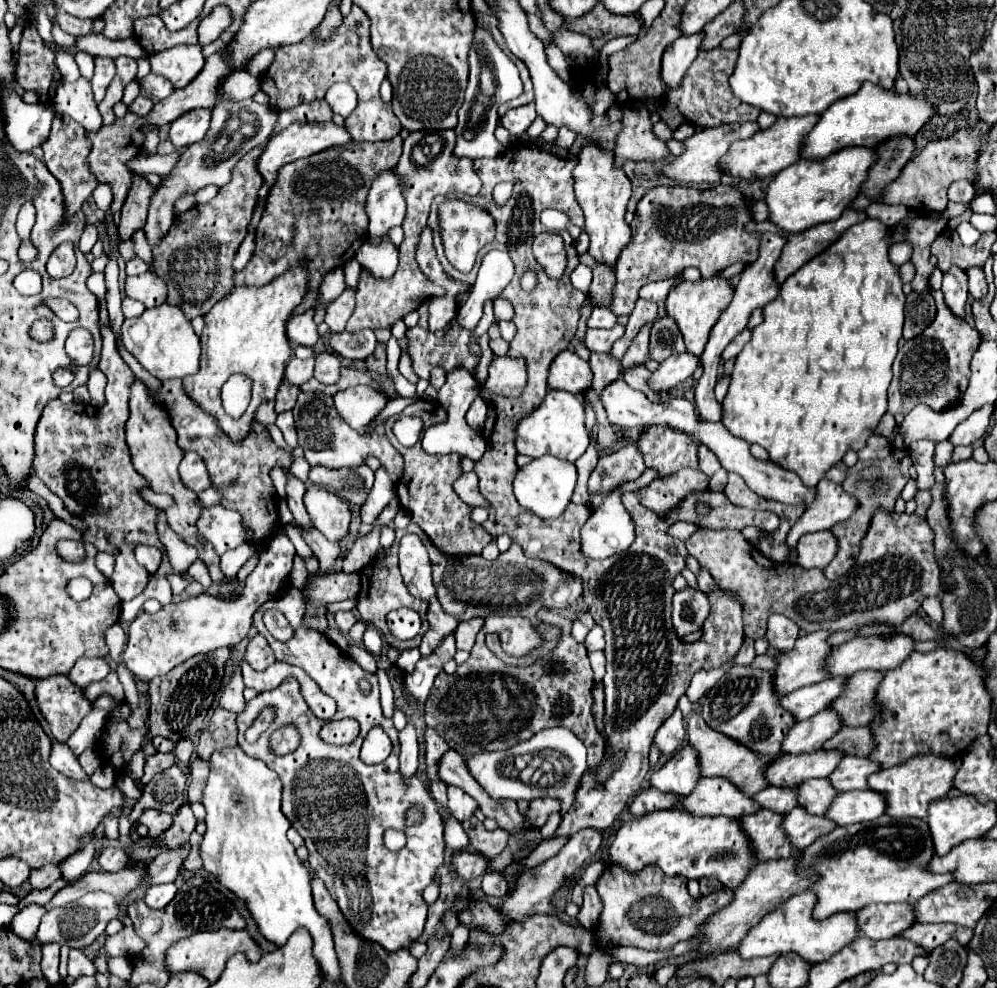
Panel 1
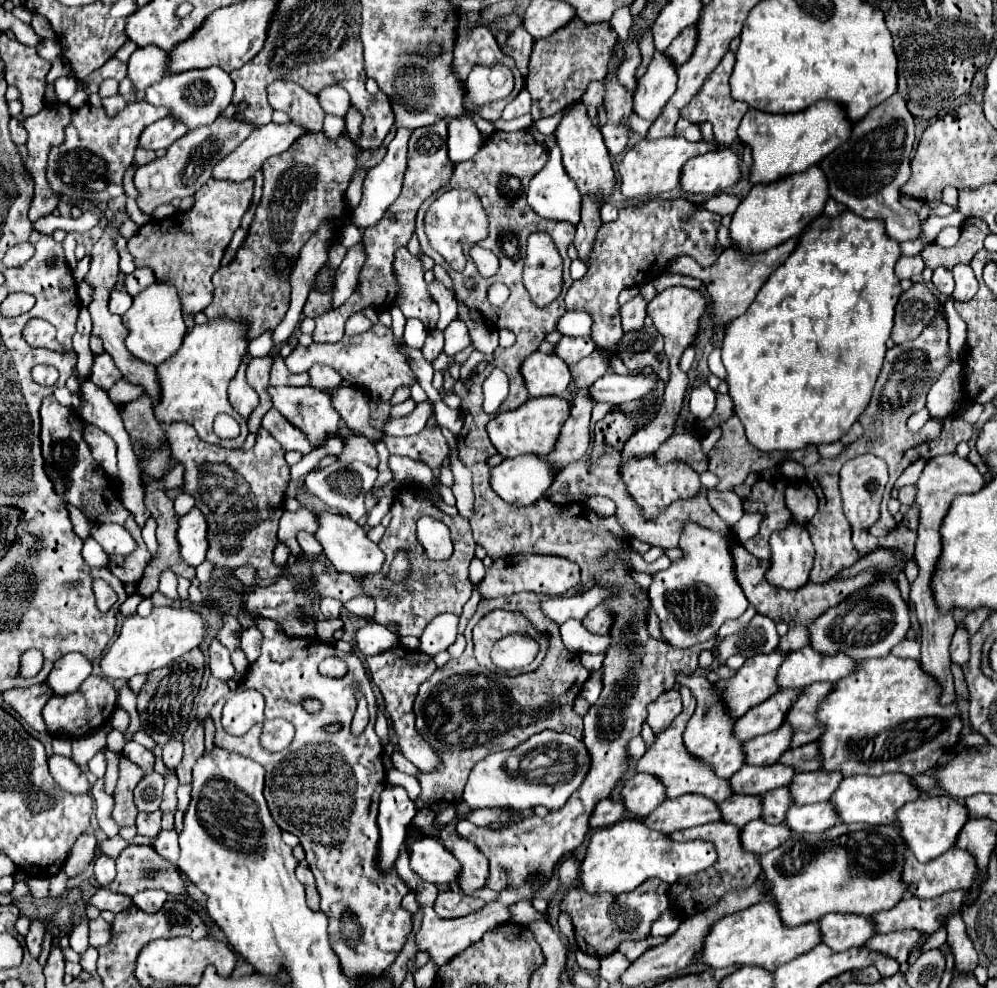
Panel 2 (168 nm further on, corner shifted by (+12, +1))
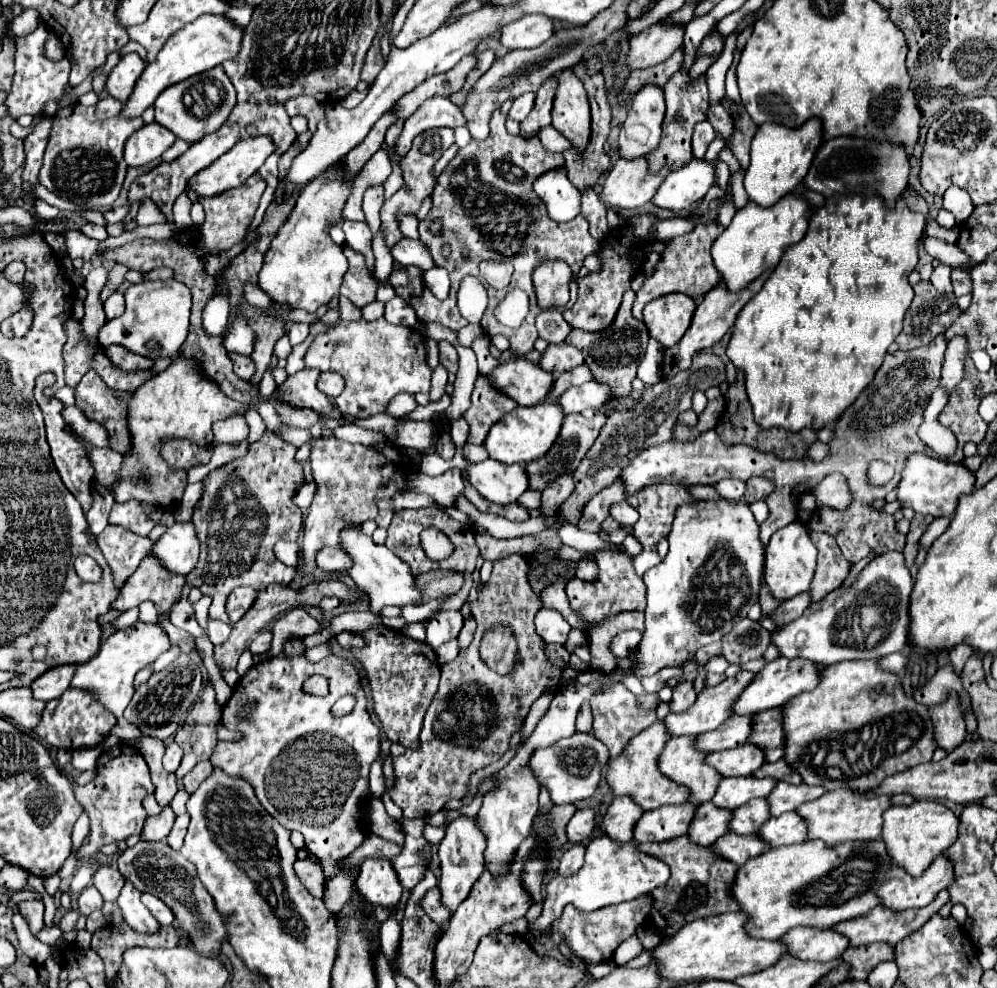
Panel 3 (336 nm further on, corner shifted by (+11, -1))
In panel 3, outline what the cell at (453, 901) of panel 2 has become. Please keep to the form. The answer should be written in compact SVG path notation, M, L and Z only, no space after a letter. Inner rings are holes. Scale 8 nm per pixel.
M434 887L434 889L430 889L430 891L426 893L426 897L422 899L422 907L424 907L424 911L426 911L438 925L446 925L446 923L450 921L450 917L452 917L452 913L440 903L440 889L438 889L438 887Z

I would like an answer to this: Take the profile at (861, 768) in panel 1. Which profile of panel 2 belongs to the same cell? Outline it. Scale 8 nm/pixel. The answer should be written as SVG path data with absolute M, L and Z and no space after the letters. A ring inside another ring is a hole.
M813 771L813 773L797 773L789 785L791 797L795 805L807 805L807 803L819 803L827 801L831 793L839 787L839 773L823 773L823 771Z

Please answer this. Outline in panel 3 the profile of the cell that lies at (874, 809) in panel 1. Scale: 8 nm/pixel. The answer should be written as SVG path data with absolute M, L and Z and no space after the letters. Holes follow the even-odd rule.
M796 811L784 813L776 819L768 819L768 823L762 825L758 835L770 847L794 845L794 843L808 841L808 831L804 831L804 819L800 819L800 815L796 815Z

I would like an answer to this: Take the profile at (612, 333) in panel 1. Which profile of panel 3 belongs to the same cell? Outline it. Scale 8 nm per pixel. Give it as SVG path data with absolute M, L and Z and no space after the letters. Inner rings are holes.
M570 343L548 345L548 349L542 353L542 359L540 359L540 367L552 373L562 373L582 363L584 363L584 357L580 355L578 347L572 347Z

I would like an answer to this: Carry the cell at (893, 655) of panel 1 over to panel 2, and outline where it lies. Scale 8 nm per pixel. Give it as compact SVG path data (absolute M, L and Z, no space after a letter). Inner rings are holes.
M803 647L785 655L777 671L777 685L779 689L805 689L817 681L835 683L839 677L847 677L851 669L855 669L851 657L823 657L815 649Z

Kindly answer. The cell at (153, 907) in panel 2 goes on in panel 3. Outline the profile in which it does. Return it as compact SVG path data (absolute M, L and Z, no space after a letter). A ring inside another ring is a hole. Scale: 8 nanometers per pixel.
M142 893L142 903L150 909L150 913L158 919L160 925L170 925L170 923L174 923L174 915L172 915L170 907L166 907L166 905L164 905L160 899L156 899L154 895Z

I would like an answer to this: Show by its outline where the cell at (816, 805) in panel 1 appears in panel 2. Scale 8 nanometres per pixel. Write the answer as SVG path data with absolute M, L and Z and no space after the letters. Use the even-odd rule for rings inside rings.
M779 787L761 795L761 805L763 805L761 819L769 825L777 825L783 823L783 817L791 807L791 795L787 793L787 787Z

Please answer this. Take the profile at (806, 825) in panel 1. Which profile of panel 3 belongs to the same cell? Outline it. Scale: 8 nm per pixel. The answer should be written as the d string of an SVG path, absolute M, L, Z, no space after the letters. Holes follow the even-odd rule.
M728 831L712 847L720 857L736 865L744 865L748 859L768 849L768 843L764 843L756 833L754 835L732 835L732 831Z

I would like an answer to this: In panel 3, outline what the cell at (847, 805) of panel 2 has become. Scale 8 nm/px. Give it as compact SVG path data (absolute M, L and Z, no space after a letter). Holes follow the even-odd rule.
M828 791L820 799L812 803L804 803L798 807L798 813L808 823L808 837L810 839L822 839L826 845L836 845L852 839L868 841L868 839L880 839L882 833L882 813L890 807L890 795L876 795L866 797L864 791Z

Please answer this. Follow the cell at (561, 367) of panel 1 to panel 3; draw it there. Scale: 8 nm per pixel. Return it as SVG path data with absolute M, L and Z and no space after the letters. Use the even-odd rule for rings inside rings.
M510 359L492 371L490 383L518 405L536 405L550 395L554 375L528 359Z

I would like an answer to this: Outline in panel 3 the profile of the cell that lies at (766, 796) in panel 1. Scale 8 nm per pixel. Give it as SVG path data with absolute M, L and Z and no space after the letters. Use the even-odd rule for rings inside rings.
M712 801L702 803L696 809L688 835L698 845L712 845L716 839L720 839L720 835L728 833L730 817L732 817L732 811L724 811L722 807L716 807Z

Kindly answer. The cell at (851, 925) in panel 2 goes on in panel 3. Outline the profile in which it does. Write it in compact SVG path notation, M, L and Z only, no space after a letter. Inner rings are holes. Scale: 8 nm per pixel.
M796 927L788 931L782 941L788 945L788 953L804 959L804 961L832 961L838 959L846 949L844 935L836 935L836 931L816 929L816 927Z

